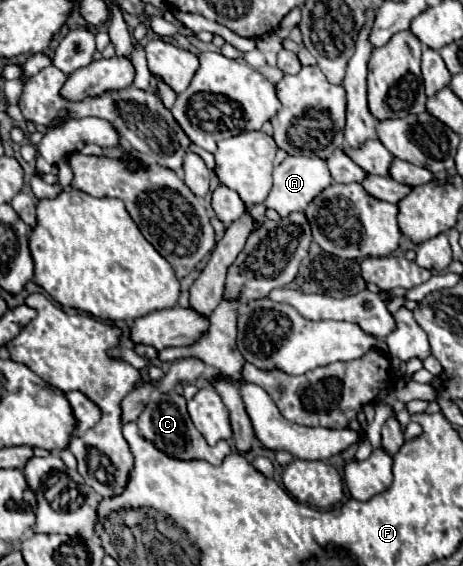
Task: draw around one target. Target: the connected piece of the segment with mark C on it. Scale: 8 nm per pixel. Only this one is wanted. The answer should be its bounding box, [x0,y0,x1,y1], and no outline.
[137,393,231,465]

